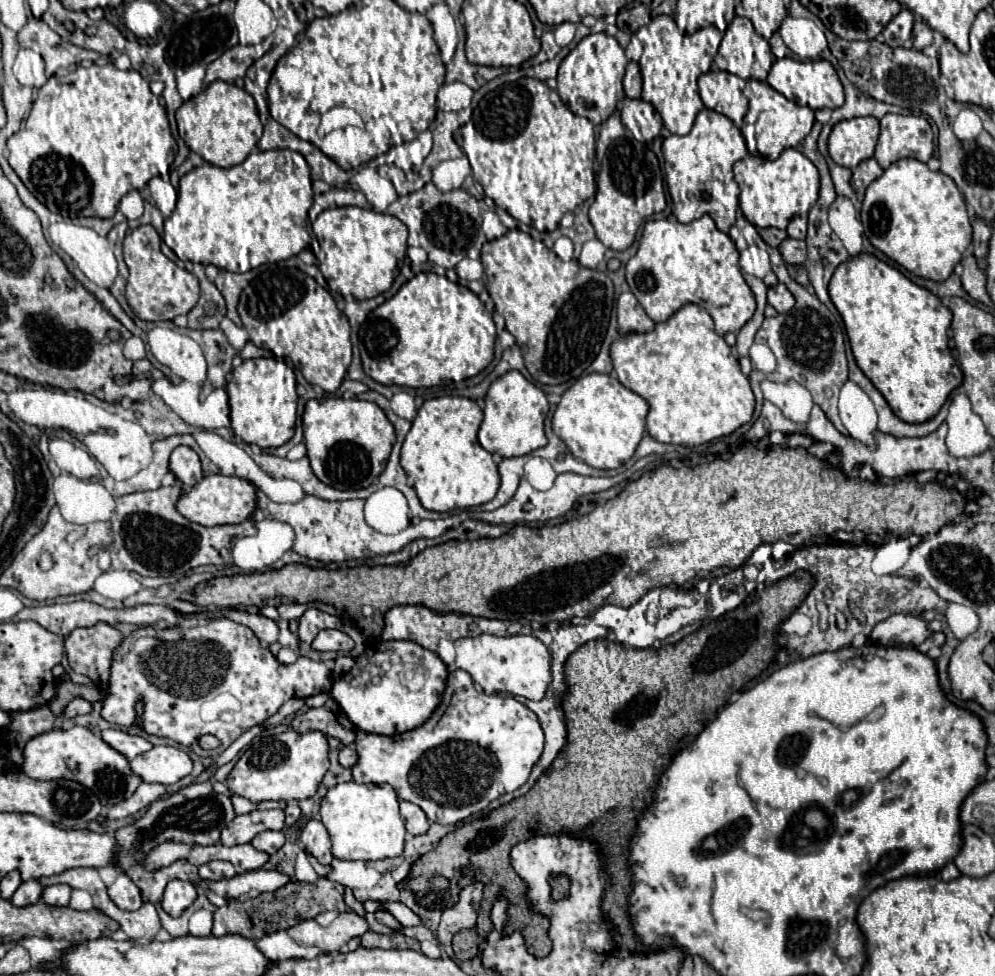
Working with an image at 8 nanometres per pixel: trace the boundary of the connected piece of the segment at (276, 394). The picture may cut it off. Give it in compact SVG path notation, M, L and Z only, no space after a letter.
M273 358L243 360L243 364L233 370L225 390L229 396L229 418L235 436L247 444L257 444L259 448L275 448L291 440L297 420L297 392L295 374L285 362Z

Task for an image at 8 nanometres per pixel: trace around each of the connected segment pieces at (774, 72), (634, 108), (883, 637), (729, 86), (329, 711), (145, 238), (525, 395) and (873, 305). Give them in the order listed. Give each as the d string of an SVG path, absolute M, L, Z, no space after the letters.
M781 58L775 60L767 82L777 88L783 96L789 96L789 100L797 100L797 104L809 104L809 108L819 110L819 108L839 108L845 100L843 96L843 86L839 82L839 76L833 68L831 62L827 60L793 60L793 58Z
M625 98L621 106L621 122L633 132L639 142L651 142L661 134L663 120L659 112L645 100Z
M893 614L887 620L879 622L869 640L883 646L919 646L931 638L929 622L925 622L919 614Z
M711 68L707 74L699 76L697 84L699 84L701 100L707 108L725 114L739 128L743 126L743 116L749 106L747 98L743 96L745 80L735 74L723 72L719 68Z
M329 700L327 706L321 708L313 708L313 710L305 710L303 714L297 714L291 722L291 726L297 732L311 732L311 730L319 730L325 736L333 736L337 740L341 740L345 746L351 746L355 742L355 724L339 710L337 712L337 702Z
M139 226L131 232L127 232L123 242L123 256L125 264L129 268L127 278L127 302L133 308L135 316L149 322L161 322L161 320L173 320L179 314L187 314L199 300L199 282L197 278L187 272L185 268L179 268L175 262L171 262L159 248L161 240L153 226Z
M509 370L503 376L499 376L495 382L491 382L487 390L483 422L479 426L479 444L487 452L499 454L503 458L525 456L547 444L543 432L543 420L547 412L549 412L549 402L545 392L537 388L533 382L529 382L521 372Z
M857 254L847 262L841 262L831 276L829 296L837 312L845 322L849 344L859 368L883 394L891 410L905 422L917 424L933 418L943 402L949 398L951 390L961 384L961 370L949 348L949 324L951 312L941 304L941 300L923 286L911 282L897 268L875 258L873 254Z

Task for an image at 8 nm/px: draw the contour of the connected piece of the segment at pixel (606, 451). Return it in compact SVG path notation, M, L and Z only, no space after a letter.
M587 374L581 376L571 388L565 390L565 394L561 396L561 402L557 404L557 410L553 414L553 432L565 442L565 446L571 450L571 454L579 460L583 460L585 464L593 466L593 468L603 468L603 470L613 470L619 468L621 464L625 464L635 448L639 446L643 432L645 432L645 416L647 416L647 402L631 392L629 388L625 388L615 374Z

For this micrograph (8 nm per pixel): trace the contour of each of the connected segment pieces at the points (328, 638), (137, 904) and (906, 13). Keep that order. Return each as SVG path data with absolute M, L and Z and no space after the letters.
M321 630L313 640L313 650L343 650L349 652L355 642L341 630Z
M123 872L117 876L117 880L109 886L109 898L123 910L137 910L141 908L143 900L141 900L141 892L139 888L133 884L133 880L129 876L125 876Z
M903 8L883 30L883 38L889 46L897 48L903 46L911 38L911 28L913 28L913 14L911 10Z

